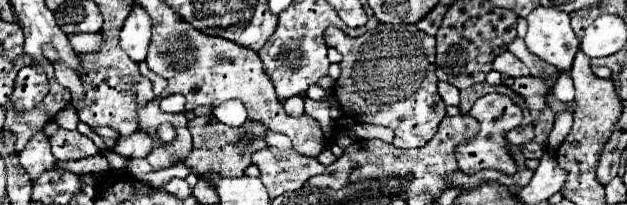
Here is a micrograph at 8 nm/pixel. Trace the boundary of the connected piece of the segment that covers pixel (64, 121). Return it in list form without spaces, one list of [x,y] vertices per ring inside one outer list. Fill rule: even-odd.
[[[72,105],[64,107],[56,117],[54,121],[60,125],[60,127],[66,127],[66,129],[76,129],[78,125],[78,117],[76,117],[76,109]]]

